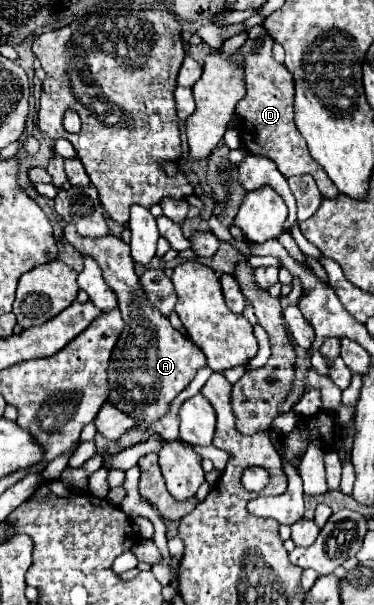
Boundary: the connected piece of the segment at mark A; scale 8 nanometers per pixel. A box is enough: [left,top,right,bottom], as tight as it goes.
[64,224,206,448]

